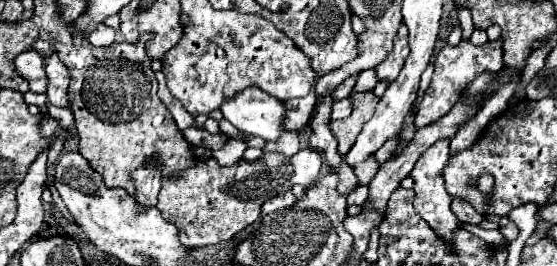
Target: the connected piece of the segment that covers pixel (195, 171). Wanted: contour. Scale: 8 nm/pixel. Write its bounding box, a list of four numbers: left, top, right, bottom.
[157,147,323,247]

